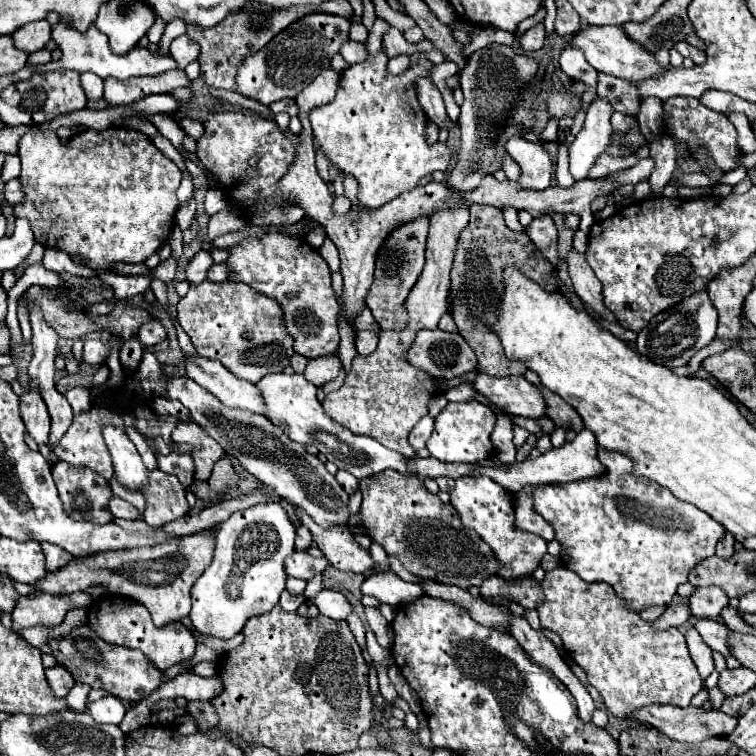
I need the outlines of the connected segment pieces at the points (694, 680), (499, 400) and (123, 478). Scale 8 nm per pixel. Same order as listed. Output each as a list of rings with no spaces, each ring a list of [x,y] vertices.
[[[555,568],[545,574],[541,582],[541,590],[545,594],[545,600],[537,606],[541,626],[547,630],[553,630],[561,636],[563,648],[569,654],[573,662],[577,662],[589,678],[589,684],[599,690],[599,694],[605,700],[607,710],[617,716],[625,718],[633,710],[647,706],[647,704],[673,704],[673,706],[689,706],[691,698],[703,688],[703,682],[699,678],[699,672],[689,656],[687,644],[683,634],[677,628],[667,630],[655,630],[653,622],[647,622],[641,618],[639,612],[631,610],[623,598],[619,598],[613,588],[605,582],[589,584],[575,576],[575,572],[567,568]]]
[[[477,374],[473,386],[489,402],[503,408],[509,414],[539,418],[545,414],[545,402],[539,390],[523,376],[489,376]]]
[[[105,428],[103,438],[113,458],[115,478],[129,492],[141,492],[139,488],[145,486],[149,480],[149,470],[143,464],[135,444],[121,432],[121,428]]]

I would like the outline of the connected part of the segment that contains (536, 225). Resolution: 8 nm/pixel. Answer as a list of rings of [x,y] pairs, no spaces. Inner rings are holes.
[[[543,214],[543,216],[535,218],[527,226],[527,234],[533,240],[533,244],[543,252],[543,256],[547,256],[553,266],[557,268],[559,263],[558,230],[553,218],[549,214]]]

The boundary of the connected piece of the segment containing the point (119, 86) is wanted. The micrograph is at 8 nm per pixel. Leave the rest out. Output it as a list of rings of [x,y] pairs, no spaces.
[[[171,70],[157,76],[137,76],[128,80],[109,77],[104,80],[103,98],[111,106],[123,106],[151,94],[171,92],[181,86],[189,86],[189,80],[185,78],[183,70]]]

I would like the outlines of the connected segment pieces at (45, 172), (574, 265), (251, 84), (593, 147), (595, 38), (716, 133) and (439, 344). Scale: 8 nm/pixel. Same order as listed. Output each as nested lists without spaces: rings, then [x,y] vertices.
[[[111,126],[105,132],[83,130],[71,142],[59,144],[57,132],[31,128],[19,140],[19,158],[23,168],[19,180],[27,196],[15,206],[15,216],[31,222],[35,240],[43,246],[59,248],[71,256],[79,254],[87,258],[89,268],[107,270],[113,262],[145,262],[169,240],[179,208],[175,192],[181,182],[181,170],[155,148],[149,136]]]
[[[575,250],[569,252],[569,276],[571,276],[573,288],[575,288],[577,296],[581,296],[583,304],[589,306],[603,320],[609,320],[609,322],[617,324],[617,318],[613,316],[613,312],[609,312],[605,308],[605,304],[603,304],[601,282],[591,272],[591,268],[589,268],[589,264],[585,260],[585,254],[577,254]]]
[[[315,12],[303,16],[283,32],[279,32],[265,48],[247,56],[235,74],[237,92],[259,100],[261,104],[273,104],[283,98],[295,98],[317,72],[325,70],[331,58],[339,52],[339,46],[349,38],[351,22],[343,16]]]
[[[597,98],[589,106],[581,132],[569,144],[569,172],[575,178],[575,182],[585,180],[595,160],[605,152],[611,132],[611,114],[611,104],[601,98]]]
[[[587,26],[583,30],[579,30],[573,38],[571,44],[579,50],[583,50],[587,62],[603,72],[603,74],[611,74],[617,78],[625,78],[629,82],[637,82],[637,80],[645,80],[649,76],[655,76],[657,72],[663,72],[665,68],[661,68],[653,56],[649,56],[649,52],[641,52],[641,48],[637,48],[637,44],[633,44],[625,32],[621,28],[609,28],[609,26]]]
[[[673,98],[669,102],[663,102],[665,116],[669,118],[669,134],[673,134],[679,142],[687,142],[687,148],[705,146],[719,168],[725,172],[733,170],[739,162],[739,148],[737,148],[737,132],[733,124],[727,120],[725,114],[713,112],[707,106],[703,106],[697,98]]]
[[[421,330],[409,350],[413,366],[437,378],[457,378],[477,368],[477,356],[459,332]]]

